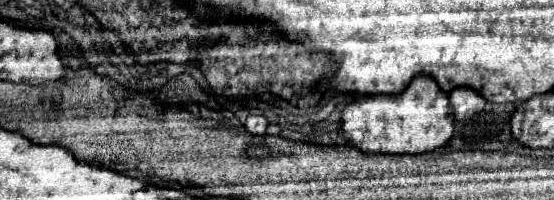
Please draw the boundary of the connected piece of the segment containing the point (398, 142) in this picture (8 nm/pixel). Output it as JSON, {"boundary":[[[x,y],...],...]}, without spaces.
{"boundary":[[[417,75],[399,95],[361,97],[347,105],[343,115],[345,137],[363,153],[417,155],[445,145],[453,137],[455,115],[447,95],[427,75]]]}

